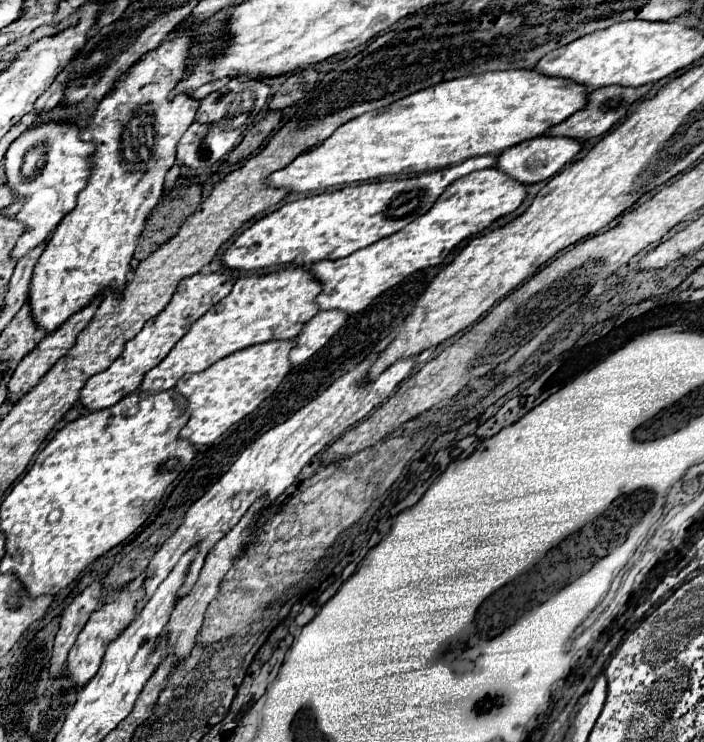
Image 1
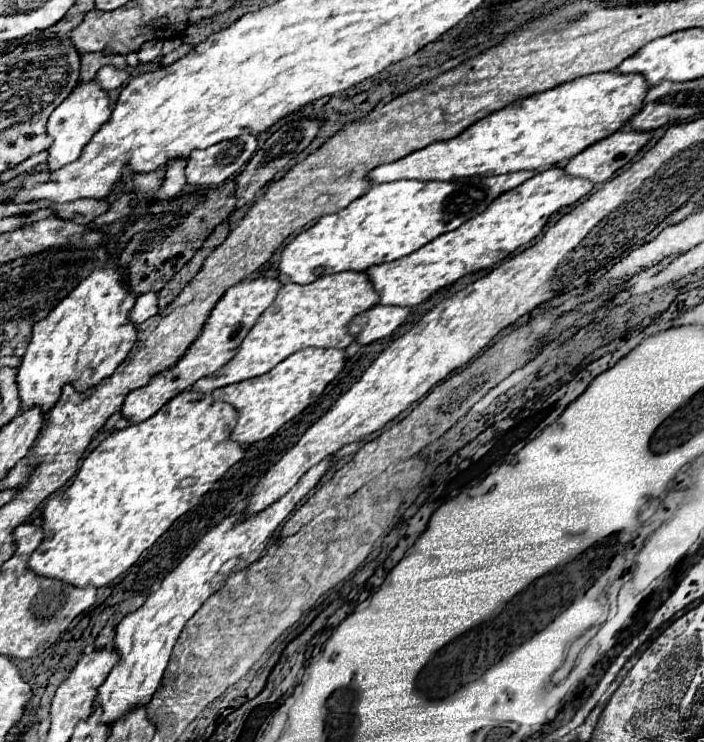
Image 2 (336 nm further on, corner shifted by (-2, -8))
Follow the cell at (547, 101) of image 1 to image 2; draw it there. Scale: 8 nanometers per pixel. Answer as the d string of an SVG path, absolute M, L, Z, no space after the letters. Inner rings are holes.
M610 71L578 77L576 81L566 81L562 85L556 85L554 89L546 89L542 93L512 101L512 105L506 105L482 117L452 139L430 143L430 147L414 151L398 161L378 165L366 175L366 179L370 181L370 185L400 179L450 181L458 177L488 173L502 175L556 165L572 159L588 145L618 131L626 123L626 119L642 107L646 91L648 83L638 73L620 75Z

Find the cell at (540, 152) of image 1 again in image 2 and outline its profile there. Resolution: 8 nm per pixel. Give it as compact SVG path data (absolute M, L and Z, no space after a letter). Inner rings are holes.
M620 129L572 157L564 171L570 177L582 177L592 183L604 183L620 167L628 165L634 159L634 155L650 141L650 137L652 135L644 131Z

